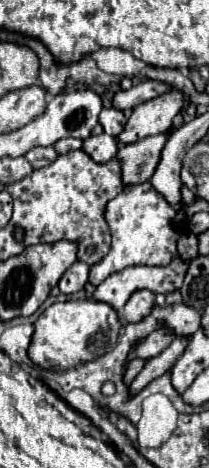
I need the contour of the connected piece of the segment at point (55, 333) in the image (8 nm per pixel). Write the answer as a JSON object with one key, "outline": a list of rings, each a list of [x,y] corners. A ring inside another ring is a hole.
{"outline":[[[90,298],[56,302],[46,308],[34,322],[34,334],[28,346],[28,356],[44,370],[52,370],[54,366],[70,370],[82,362],[106,354],[106,350],[112,350],[116,346],[118,332],[120,320],[116,316],[116,310],[104,302],[96,302]]]}

